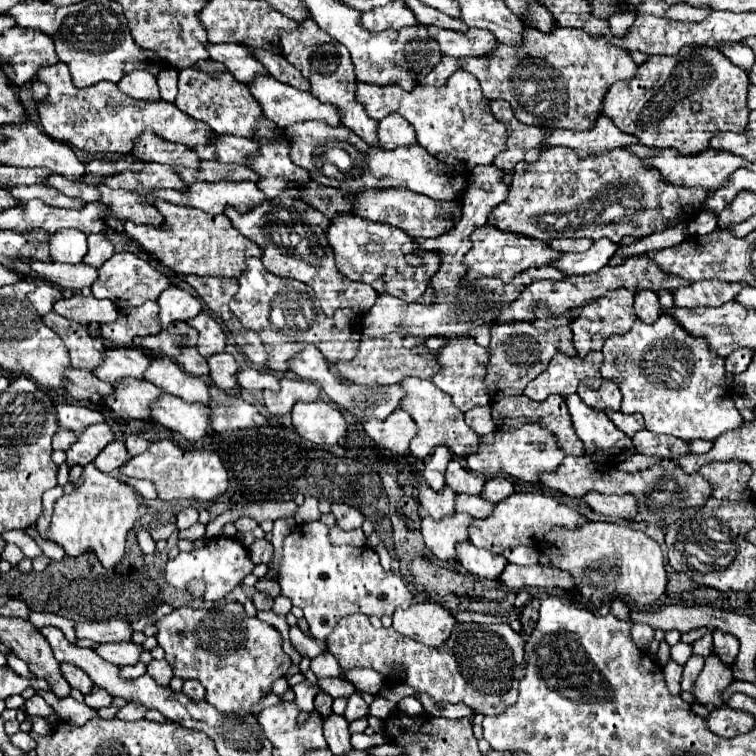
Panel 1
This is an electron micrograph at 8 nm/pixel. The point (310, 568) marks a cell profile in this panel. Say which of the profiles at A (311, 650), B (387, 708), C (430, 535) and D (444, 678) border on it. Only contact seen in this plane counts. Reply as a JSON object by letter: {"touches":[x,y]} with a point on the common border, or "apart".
{"A":{"touches":[316,638]},"B":"apart","C":"apart","D":{"touches":[344,617]}}

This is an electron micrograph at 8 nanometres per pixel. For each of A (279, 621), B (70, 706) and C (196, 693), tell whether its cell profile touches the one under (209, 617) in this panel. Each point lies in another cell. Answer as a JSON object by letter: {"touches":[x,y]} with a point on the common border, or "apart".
{"A":{"touches":[268,623]},"B":"apart","C":{"touches":[201,685]}}

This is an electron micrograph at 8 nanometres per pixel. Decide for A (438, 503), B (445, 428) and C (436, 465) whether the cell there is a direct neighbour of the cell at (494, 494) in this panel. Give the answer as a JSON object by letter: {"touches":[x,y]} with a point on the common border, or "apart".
{"A":"apart","B":"apart","C":"apart"}

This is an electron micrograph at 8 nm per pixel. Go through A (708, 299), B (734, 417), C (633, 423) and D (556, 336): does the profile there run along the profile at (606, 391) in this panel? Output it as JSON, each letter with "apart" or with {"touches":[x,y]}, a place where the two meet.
{"A":"apart","B":{"touches":[618,388]},"C":{"touches":[612,409]},"D":"apart"}

